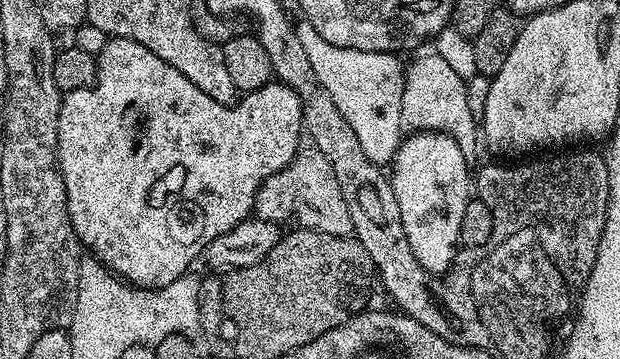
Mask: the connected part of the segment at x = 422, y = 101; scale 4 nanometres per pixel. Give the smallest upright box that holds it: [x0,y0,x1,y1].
[401,53,480,160]

